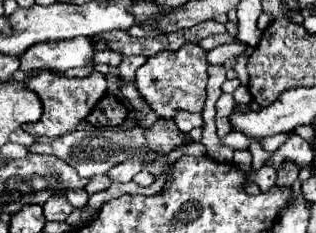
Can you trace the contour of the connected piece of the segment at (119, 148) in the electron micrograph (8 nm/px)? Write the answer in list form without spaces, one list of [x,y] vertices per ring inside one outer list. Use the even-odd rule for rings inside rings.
[[[133,126],[127,130],[123,130],[123,128],[91,128],[91,130],[69,132],[61,138],[55,138],[53,142],[37,140],[31,146],[27,146],[27,150],[31,154],[53,154],[53,156],[65,160],[69,166],[73,166],[83,178],[91,178],[97,174],[107,174],[119,162],[145,150],[145,136],[143,136],[141,126]]]

